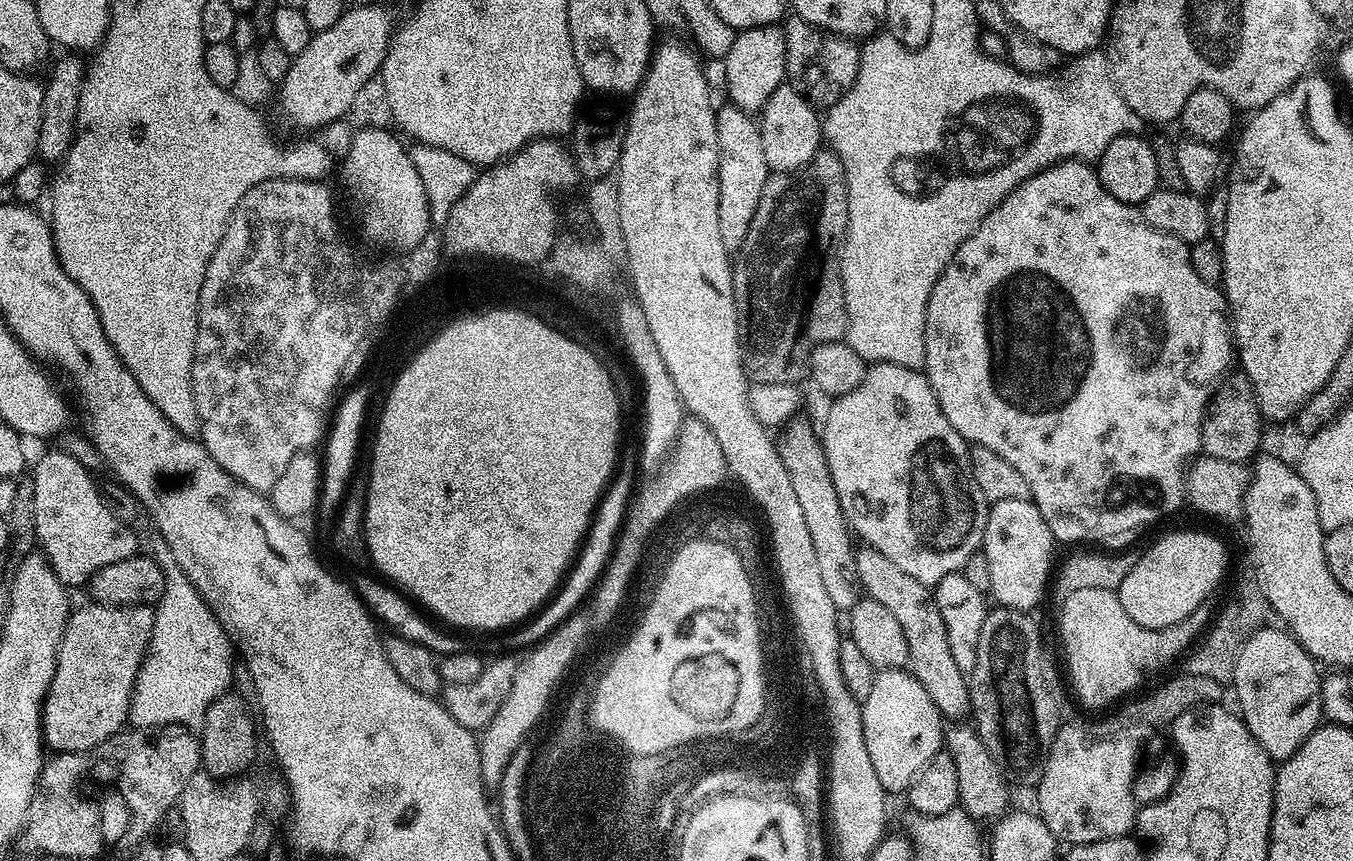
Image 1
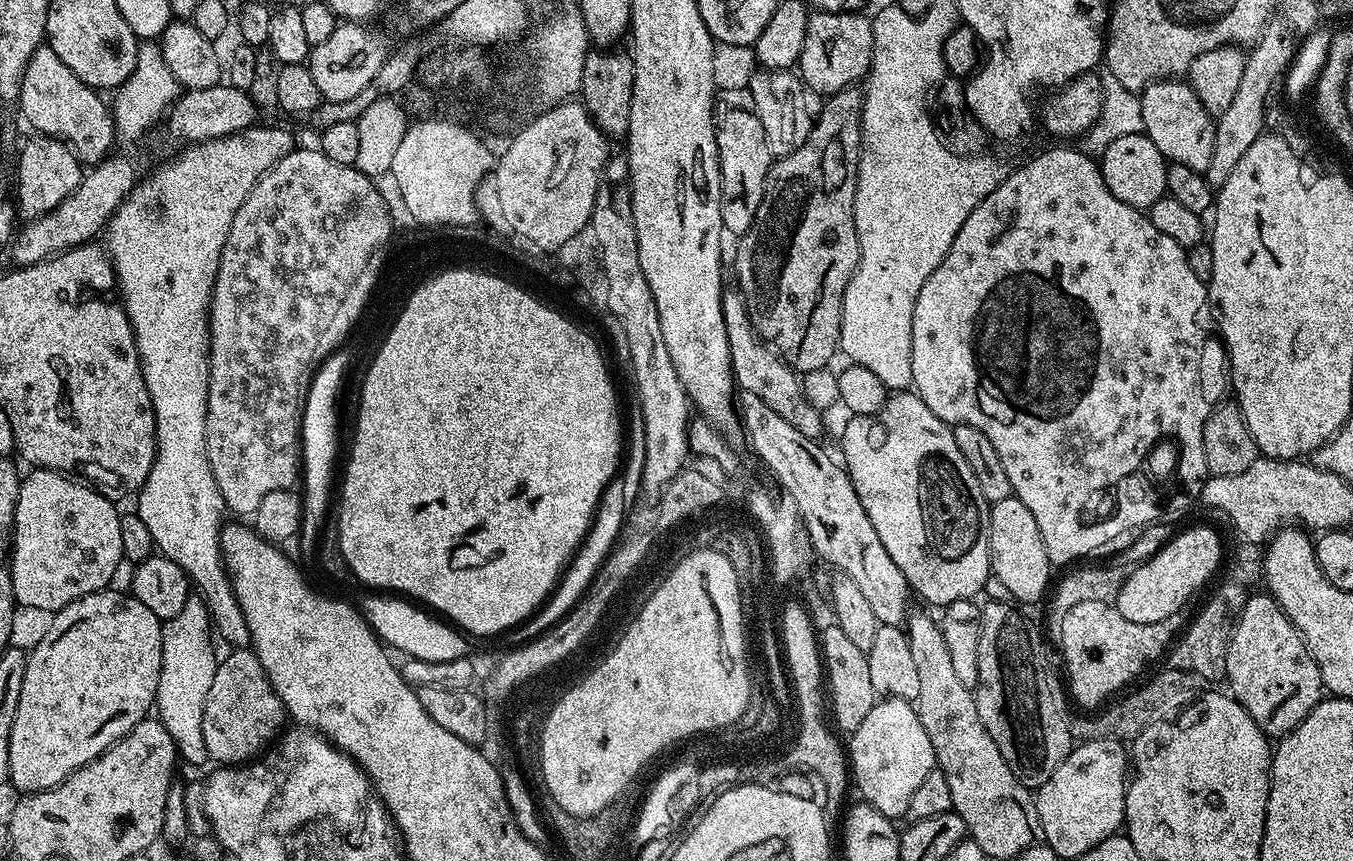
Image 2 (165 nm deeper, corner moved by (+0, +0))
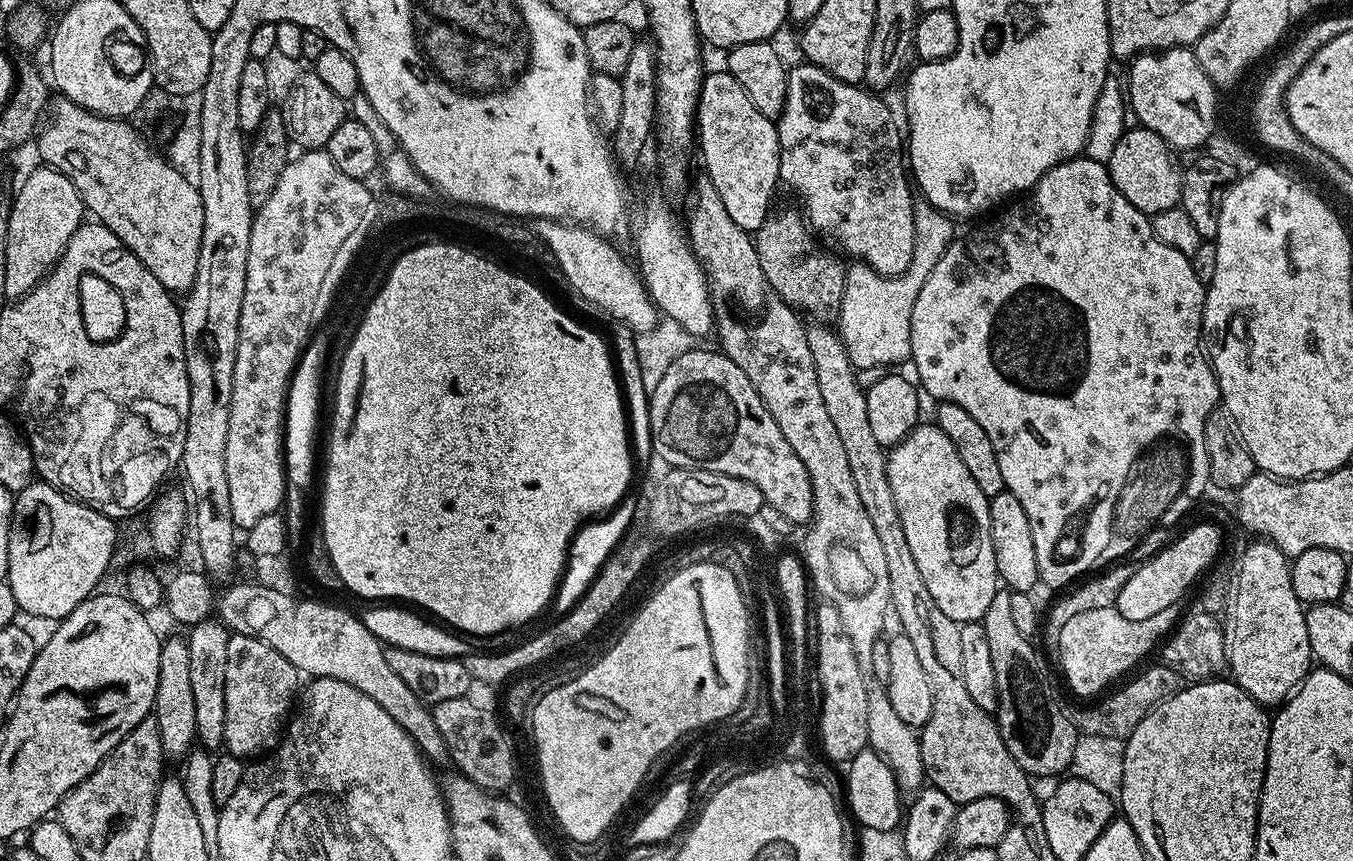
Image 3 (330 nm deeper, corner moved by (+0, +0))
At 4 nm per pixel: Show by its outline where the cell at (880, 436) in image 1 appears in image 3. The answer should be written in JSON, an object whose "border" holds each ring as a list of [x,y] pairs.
{"border":[[[917,423],[915,430],[887,453],[890,490],[894,490],[894,502],[902,518],[902,530],[906,530],[906,542],[914,554],[914,562],[918,562],[918,570],[935,604],[954,623],[975,624],[983,621],[998,590],[996,559],[990,534],[990,498],[978,490],[970,470],[966,470],[962,458],[958,458],[958,450],[954,450],[954,442],[950,442],[950,438],[946,438],[935,423],[924,423]]]}

